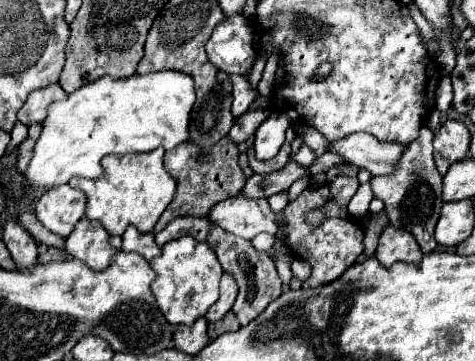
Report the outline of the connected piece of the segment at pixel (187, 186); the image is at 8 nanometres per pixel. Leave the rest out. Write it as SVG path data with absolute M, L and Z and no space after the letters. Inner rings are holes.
M221 138L207 154L205 162L197 162L199 148L191 142L179 144L173 150L165 152L165 170L175 178L177 192L171 200L171 206L163 212L163 218L155 224L155 232L161 232L177 216L207 216L207 212L221 200L237 196L245 186L245 176L237 164L239 150L229 138Z

